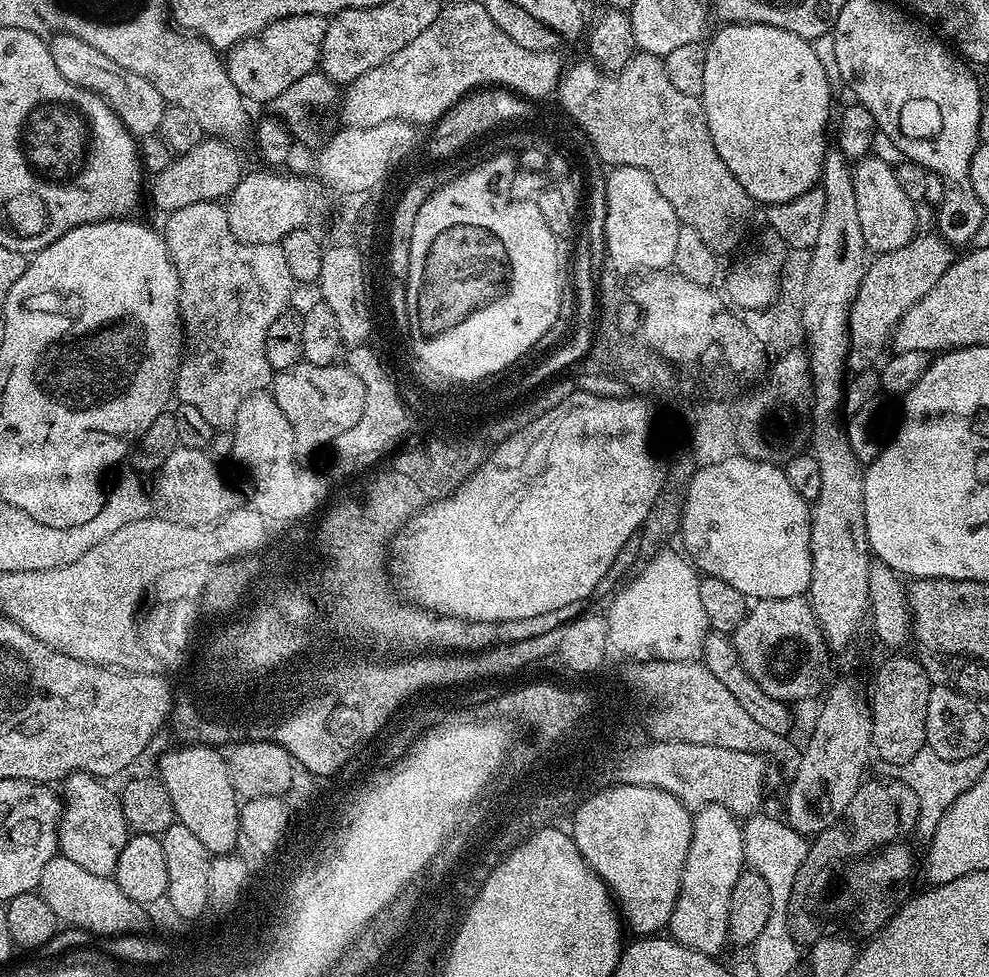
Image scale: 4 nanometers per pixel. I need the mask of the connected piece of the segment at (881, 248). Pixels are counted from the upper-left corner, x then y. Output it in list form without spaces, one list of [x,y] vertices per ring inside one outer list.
[[[869,154],[864,159],[855,161],[852,181],[854,206],[858,206],[858,223],[862,226],[865,249],[869,253],[879,254],[898,250],[910,243],[918,232],[918,208],[908,197],[906,190],[902,190],[902,182],[898,182],[896,177],[896,168]]]

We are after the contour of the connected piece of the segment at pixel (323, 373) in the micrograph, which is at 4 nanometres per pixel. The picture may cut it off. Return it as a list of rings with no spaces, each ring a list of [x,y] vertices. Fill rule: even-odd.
[[[301,362],[292,368],[287,368],[273,375],[270,393],[276,400],[279,409],[286,414],[287,421],[293,427],[297,446],[301,453],[312,452],[323,444],[331,445],[338,438],[338,434],[346,434],[358,418],[362,418],[362,410],[366,406],[366,386],[362,386],[362,378],[354,374],[352,369],[337,362],[326,366],[314,366]]]

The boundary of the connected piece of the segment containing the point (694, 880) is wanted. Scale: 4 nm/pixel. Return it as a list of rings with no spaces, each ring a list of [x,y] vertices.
[[[706,804],[692,818],[692,837],[686,862],[682,866],[682,882],[674,914],[670,914],[667,935],[690,950],[716,958],[724,947],[729,947],[728,915],[730,914],[730,894],[734,894],[734,882],[738,882],[740,873],[745,871],[744,830],[741,821],[730,809],[721,804]]]

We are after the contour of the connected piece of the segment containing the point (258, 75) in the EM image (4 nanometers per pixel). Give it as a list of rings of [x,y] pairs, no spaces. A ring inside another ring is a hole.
[[[314,14],[287,16],[268,24],[261,32],[247,36],[227,53],[230,82],[238,86],[245,101],[271,105],[298,78],[317,71],[328,20]]]

